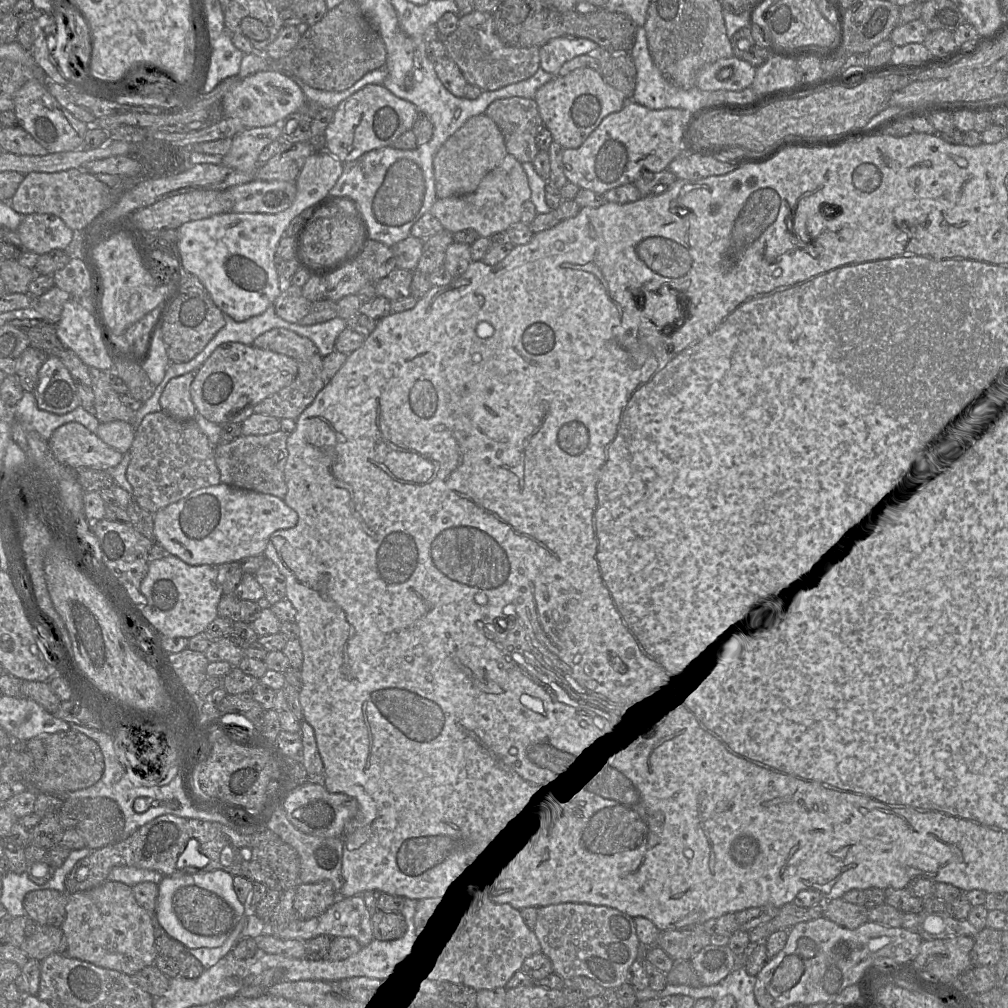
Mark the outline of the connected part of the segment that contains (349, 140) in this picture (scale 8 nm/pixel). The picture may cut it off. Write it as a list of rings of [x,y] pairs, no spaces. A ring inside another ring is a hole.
[[[368,84],[349,96],[348,98],[344,99],[335,109],[334,109],[334,116],[332,121],[329,123],[325,130],[325,137],[326,137],[326,145],[325,150],[336,157],[338,160],[340,160],[342,163],[347,163],[350,161],[353,161],[366,152],[369,152],[371,150],[383,148],[383,147],[389,147],[391,144],[403,133],[405,133],[408,130],[412,130],[413,124],[417,118],[418,111],[414,104],[412,104],[409,101],[406,101],[404,99],[401,99],[397,96],[395,96],[393,93],[391,93],[383,84]]]

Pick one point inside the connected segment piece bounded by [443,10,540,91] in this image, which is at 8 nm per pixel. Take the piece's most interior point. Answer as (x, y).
(485, 61)

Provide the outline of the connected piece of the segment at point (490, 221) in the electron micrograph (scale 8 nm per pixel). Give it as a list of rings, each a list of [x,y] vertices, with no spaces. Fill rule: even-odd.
[[[507,153],[502,163],[481,180],[474,192],[437,198],[430,213],[439,220],[443,229],[451,233],[471,229],[477,232],[479,237],[489,238],[520,222],[522,205],[530,200],[530,197],[531,190],[526,173],[521,164]]]

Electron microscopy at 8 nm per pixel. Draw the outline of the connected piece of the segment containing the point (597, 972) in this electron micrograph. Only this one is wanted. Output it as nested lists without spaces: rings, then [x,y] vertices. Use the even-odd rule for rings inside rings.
[[[558,903],[539,907],[534,933],[541,945],[541,952],[552,962],[553,973],[560,975],[566,982],[584,976],[605,989],[618,988],[628,982],[628,970],[639,958],[640,942],[634,919],[612,907],[588,903]]]

